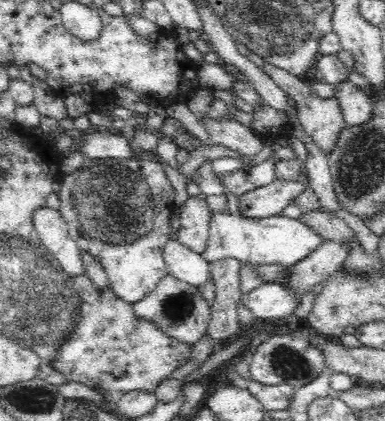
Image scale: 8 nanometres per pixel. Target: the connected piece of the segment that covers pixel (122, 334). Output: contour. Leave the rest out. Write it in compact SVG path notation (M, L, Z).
M84 273L78 276L68 276L73 287L82 300L79 309L78 325L70 332L69 339L62 343L56 351L56 358L51 366L65 375L65 380L75 381L89 387L100 387L106 391L125 392L147 391L154 393L161 381L168 379L173 371L179 369L191 359L191 344L183 343L164 334L160 327L149 321L141 321L135 317L133 304L117 298L117 295L109 291L100 291L93 281Z

